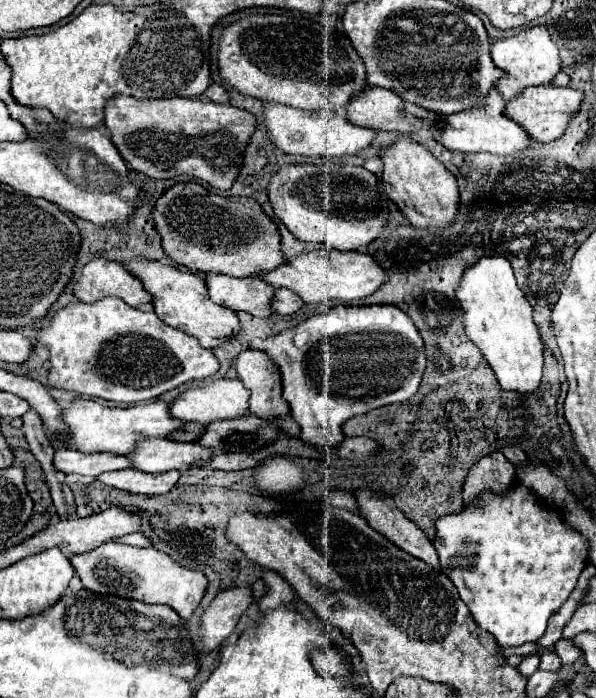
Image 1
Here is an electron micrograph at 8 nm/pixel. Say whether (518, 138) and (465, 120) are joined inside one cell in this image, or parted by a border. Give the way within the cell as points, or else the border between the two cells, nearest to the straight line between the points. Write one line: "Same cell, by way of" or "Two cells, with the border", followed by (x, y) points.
Same cell, by way of (492, 130)

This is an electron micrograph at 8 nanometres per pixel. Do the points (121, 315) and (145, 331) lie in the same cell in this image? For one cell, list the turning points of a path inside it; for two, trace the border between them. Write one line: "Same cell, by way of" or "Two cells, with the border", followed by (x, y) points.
Same cell, by way of (132, 328)

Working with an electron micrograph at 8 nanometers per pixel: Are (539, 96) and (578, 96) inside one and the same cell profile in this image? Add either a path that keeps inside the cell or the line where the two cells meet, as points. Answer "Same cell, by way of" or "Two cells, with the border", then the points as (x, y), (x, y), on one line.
Same cell, by way of (558, 91)

